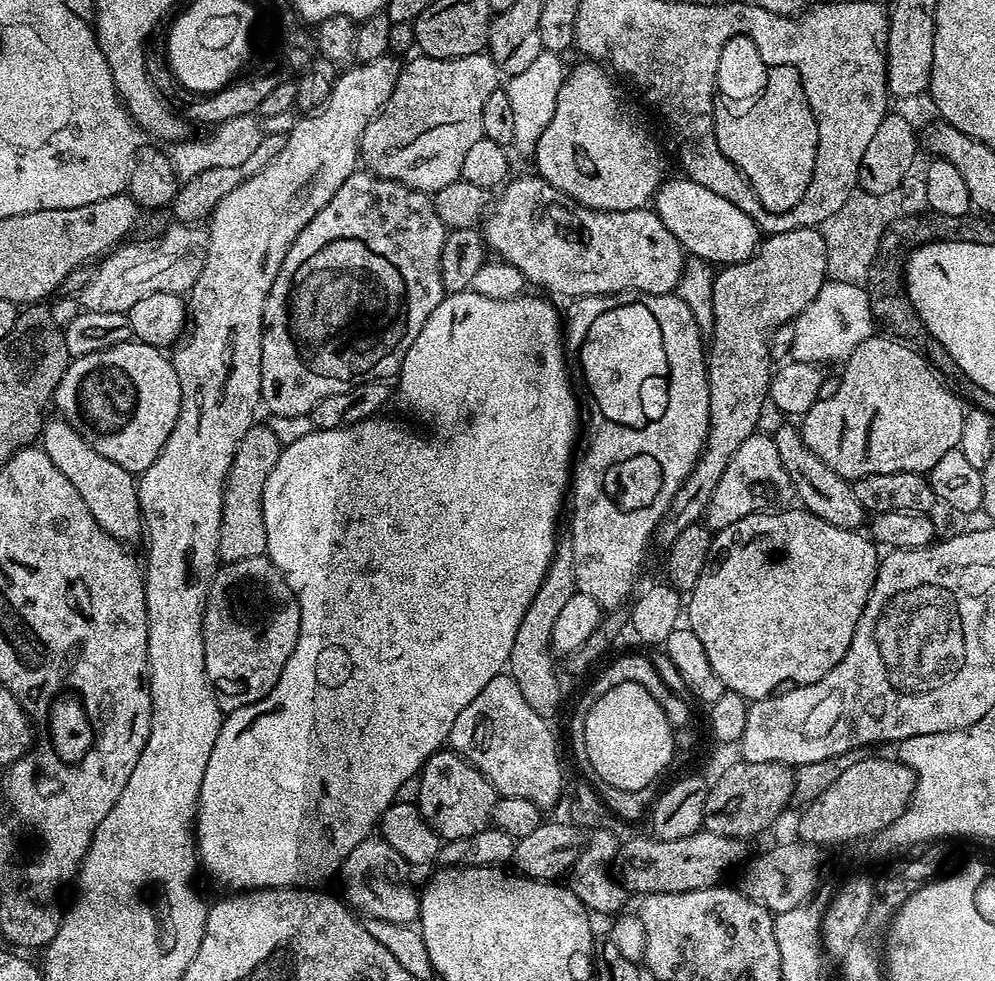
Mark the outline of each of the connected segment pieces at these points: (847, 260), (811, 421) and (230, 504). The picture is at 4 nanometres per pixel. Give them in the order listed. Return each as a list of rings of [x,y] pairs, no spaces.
[[[915,159],[898,187],[887,194],[874,195],[857,188],[850,194],[841,210],[821,224],[827,248],[827,272],[831,280],[865,285],[868,272],[880,249],[885,233],[904,217],[923,215],[929,207],[926,202],[926,177],[928,161]]]
[[[874,334],[848,355],[842,368],[840,385],[833,390],[832,396],[825,395],[817,400],[798,424],[806,446],[810,446],[830,470],[849,482],[870,474],[926,474],[942,454],[950,454],[950,450],[959,448],[966,404],[947,388],[916,348],[887,334]]]
[[[256,422],[244,435],[234,454],[234,462],[228,471],[228,480],[224,484],[224,505],[218,538],[220,560],[224,564],[233,564],[267,553],[262,490],[266,486],[266,478],[270,478],[270,470],[274,470],[274,462],[278,462],[281,447],[274,430],[267,423]]]

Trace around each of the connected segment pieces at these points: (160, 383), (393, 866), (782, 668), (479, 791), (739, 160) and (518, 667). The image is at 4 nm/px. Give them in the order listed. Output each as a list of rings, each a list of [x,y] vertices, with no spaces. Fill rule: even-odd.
[[[125,342],[118,346],[110,346],[106,350],[98,350],[94,354],[82,354],[75,357],[69,363],[68,368],[62,374],[62,378],[56,387],[56,395],[54,397],[54,408],[66,423],[71,426],[80,437],[86,442],[90,442],[90,446],[94,446],[94,450],[98,450],[98,454],[102,454],[102,458],[110,458],[110,462],[118,462],[118,466],[122,466],[126,471],[139,474],[151,466],[154,458],[158,458],[158,454],[162,450],[162,446],[166,446],[166,438],[170,438],[170,430],[174,430],[174,422],[178,418],[178,410],[180,409],[180,387],[178,386],[178,374],[174,374],[174,366],[171,359],[161,349],[142,344],[139,342]]]
[[[371,836],[358,844],[340,868],[343,899],[363,917],[374,917],[392,923],[413,925],[419,919],[419,893],[410,878],[410,865],[389,843]]]
[[[788,506],[783,510],[761,510],[746,518],[738,518],[738,522],[719,529],[713,535],[708,565],[686,600],[686,624],[694,630],[694,634],[698,634],[698,639],[706,650],[706,658],[710,658],[710,666],[714,674],[722,678],[727,691],[736,692],[749,702],[765,700],[767,696],[773,695],[785,686],[818,682],[826,674],[830,674],[830,670],[834,670],[838,662],[842,662],[846,650],[850,650],[850,642],[854,638],[858,618],[862,618],[862,610],[870,598],[870,590],[876,581],[876,572],[880,568],[882,559],[881,553],[876,553],[877,545],[862,533],[863,531],[854,528],[834,526],[818,518],[813,512],[804,511],[803,507]]]
[[[441,750],[424,763],[424,767],[418,773],[418,779],[420,781],[420,793],[416,799],[416,804],[424,816],[424,821],[440,837],[469,836],[470,834],[478,834],[483,828],[489,827],[498,793],[496,787],[469,760],[462,759],[457,752]]]
[[[785,64],[771,65],[768,70],[766,84],[741,116],[730,112],[731,105],[724,100],[717,101],[715,106],[714,132],[718,141],[719,152],[734,162],[735,166],[747,178],[759,198],[760,205],[769,215],[788,213],[802,200],[810,178],[813,177],[814,162],[817,160],[818,126],[810,110],[809,99],[806,98],[805,86],[792,66]]]
[[[557,539],[546,578],[542,580],[542,586],[538,588],[538,594],[534,594],[530,606],[526,606],[526,614],[522,614],[522,626],[518,626],[518,634],[514,634],[514,650],[510,650],[506,669],[518,690],[522,690],[522,698],[530,702],[530,710],[545,718],[552,718],[560,708],[560,680],[556,677],[556,668],[552,665],[554,656],[550,651],[554,621],[577,591],[571,539]]]

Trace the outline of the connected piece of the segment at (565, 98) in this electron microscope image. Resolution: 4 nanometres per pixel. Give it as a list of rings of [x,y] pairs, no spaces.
[[[596,62],[583,63],[565,75],[562,90],[558,90],[558,98],[554,102],[554,118],[550,118],[550,126],[546,126],[542,138],[538,138],[536,143],[535,171],[562,194],[593,211],[647,209],[666,179],[664,156],[655,138],[648,133],[647,126],[640,121],[639,114],[620,93],[619,86],[615,84],[617,81],[610,75],[609,69]]]

